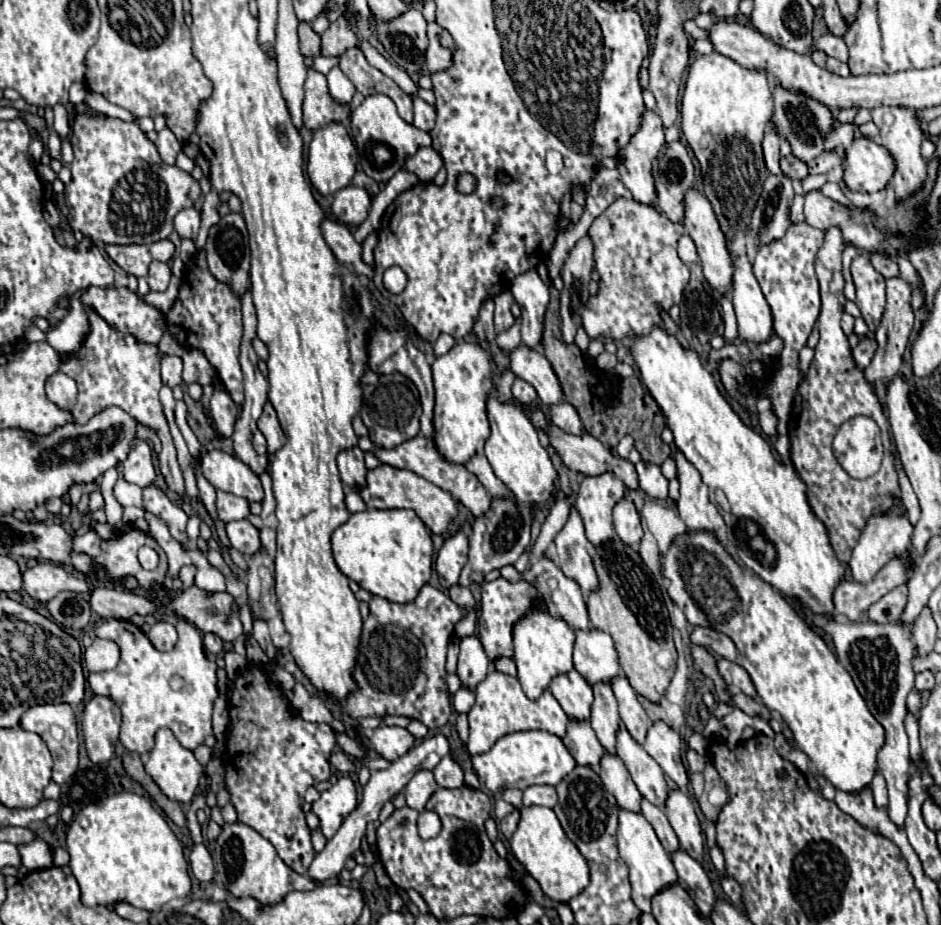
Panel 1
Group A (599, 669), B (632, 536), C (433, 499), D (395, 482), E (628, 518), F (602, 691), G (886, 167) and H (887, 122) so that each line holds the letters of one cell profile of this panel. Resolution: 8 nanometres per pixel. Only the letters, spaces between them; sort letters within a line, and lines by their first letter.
A
B E
C D
F
G
H

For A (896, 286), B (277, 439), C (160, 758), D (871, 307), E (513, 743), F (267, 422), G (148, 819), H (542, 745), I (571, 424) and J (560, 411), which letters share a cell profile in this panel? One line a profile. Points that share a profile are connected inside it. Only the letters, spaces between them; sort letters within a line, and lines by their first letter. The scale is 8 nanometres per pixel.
A
B F
C
D
E H
G
I J

